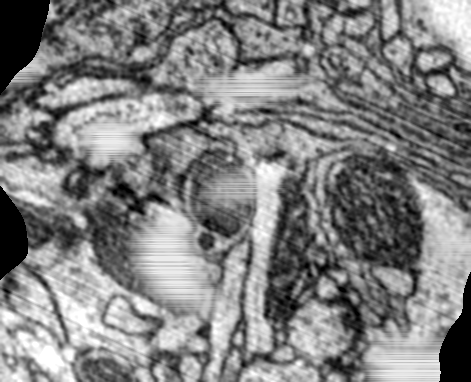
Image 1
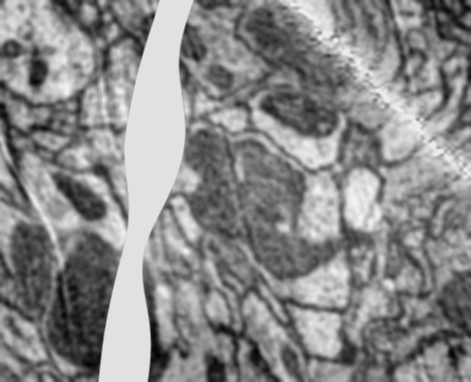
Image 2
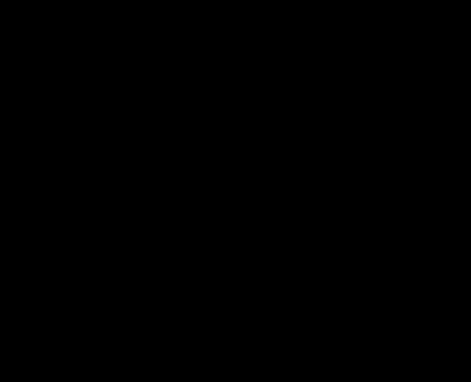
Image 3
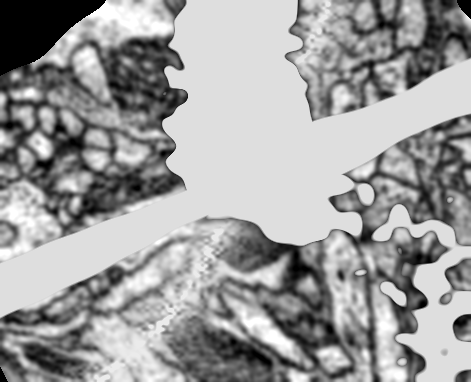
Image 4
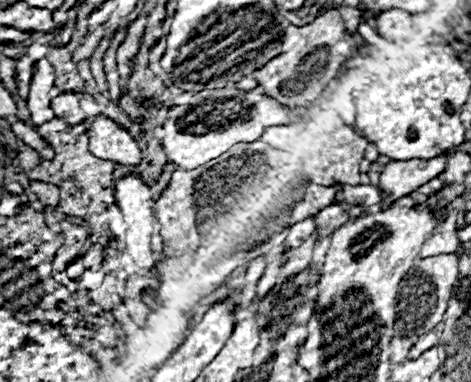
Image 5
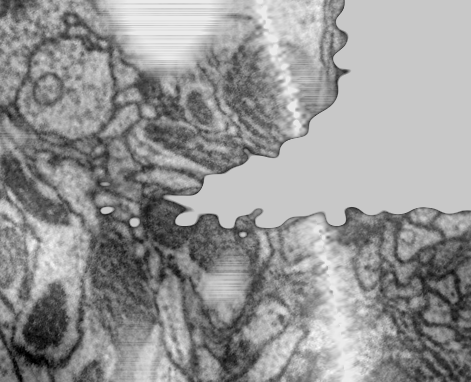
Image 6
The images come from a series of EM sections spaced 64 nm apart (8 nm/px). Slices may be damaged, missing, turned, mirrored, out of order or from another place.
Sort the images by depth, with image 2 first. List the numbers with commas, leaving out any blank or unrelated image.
2, 5, 6, 4, 1

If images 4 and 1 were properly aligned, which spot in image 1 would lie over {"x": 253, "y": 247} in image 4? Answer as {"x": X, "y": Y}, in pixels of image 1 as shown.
{"x": 204, "y": 186}

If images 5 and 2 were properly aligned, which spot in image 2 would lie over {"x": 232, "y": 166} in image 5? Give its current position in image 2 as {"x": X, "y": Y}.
{"x": 267, "y": 158}

